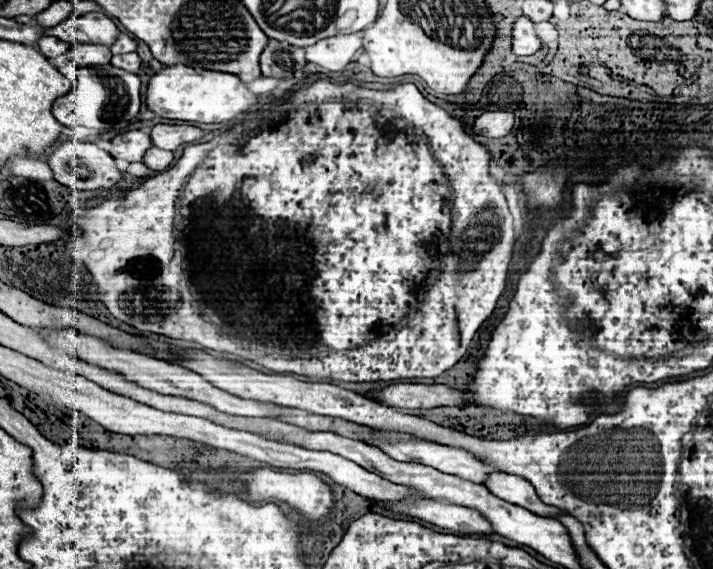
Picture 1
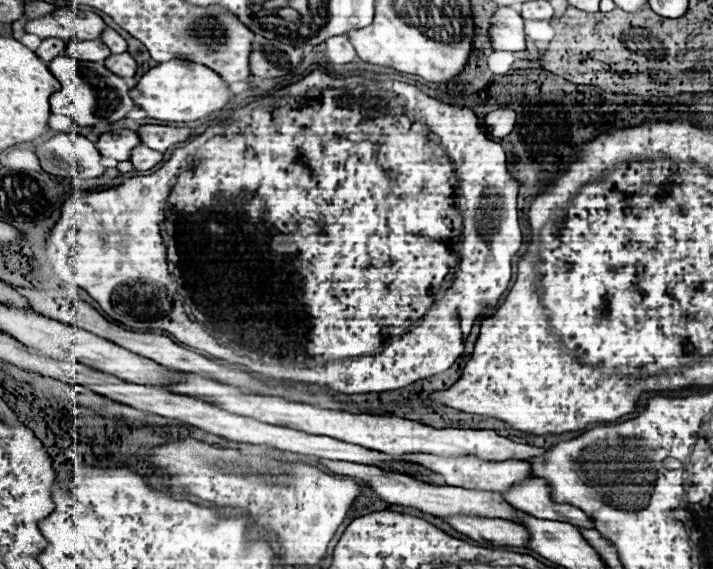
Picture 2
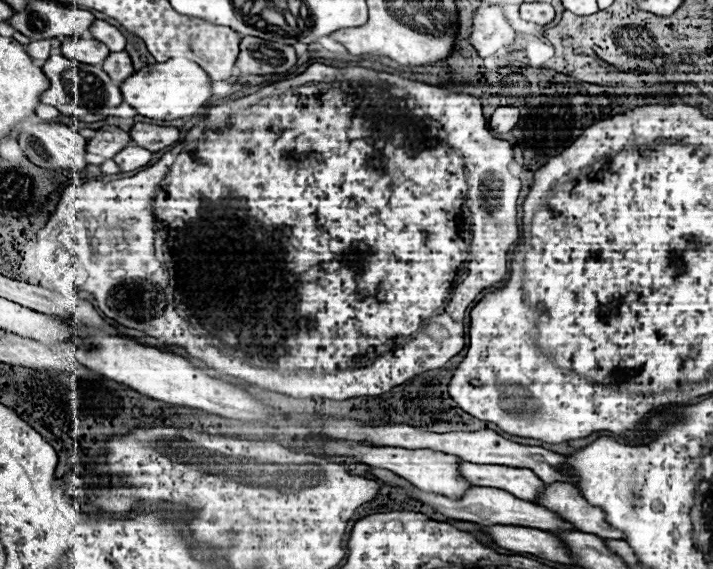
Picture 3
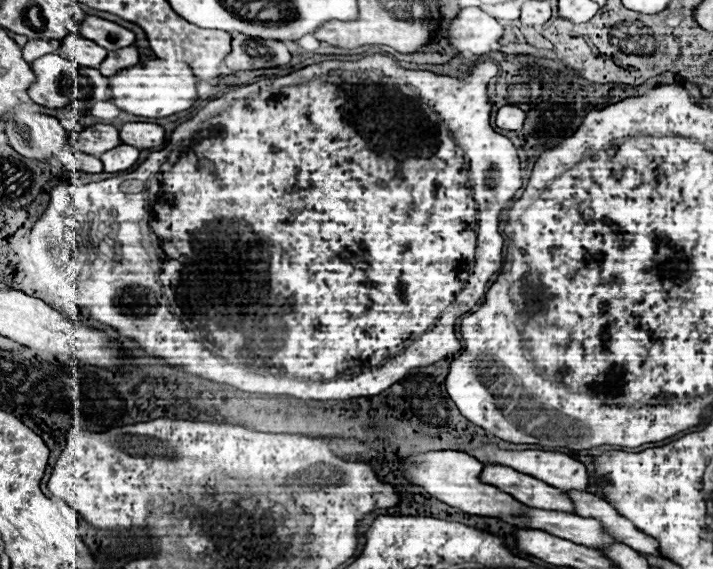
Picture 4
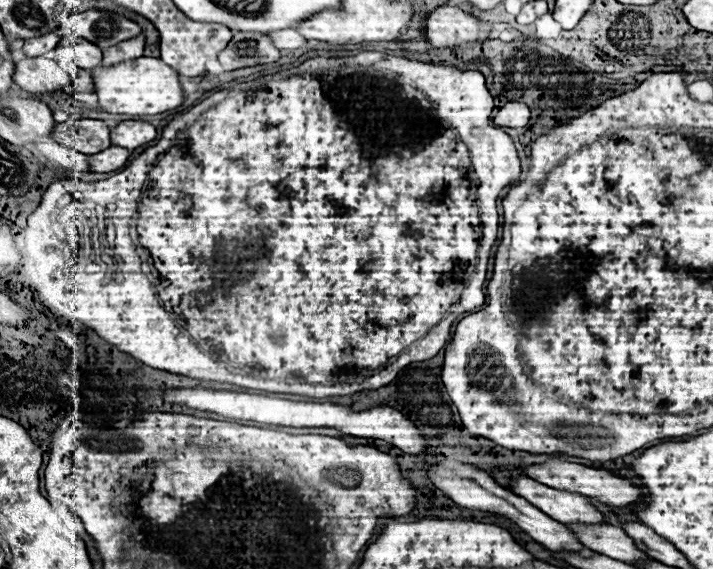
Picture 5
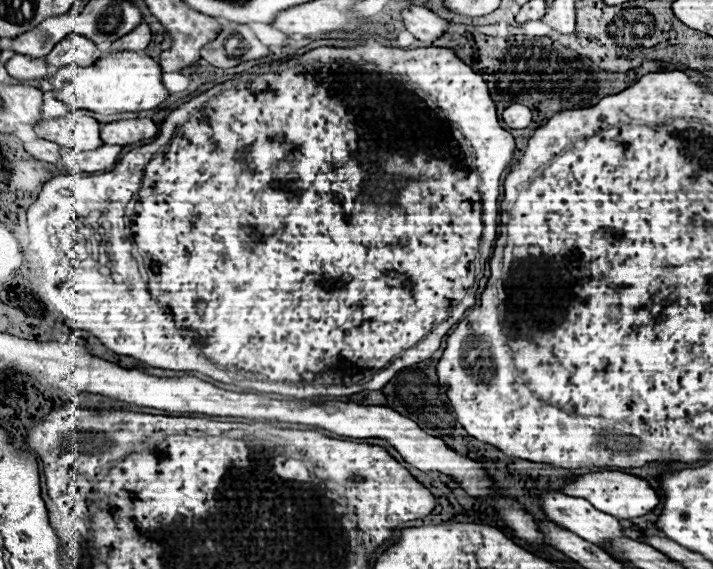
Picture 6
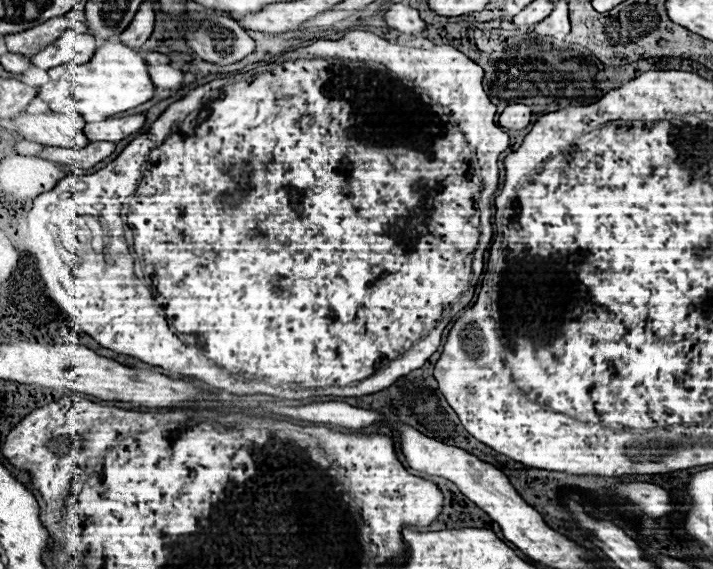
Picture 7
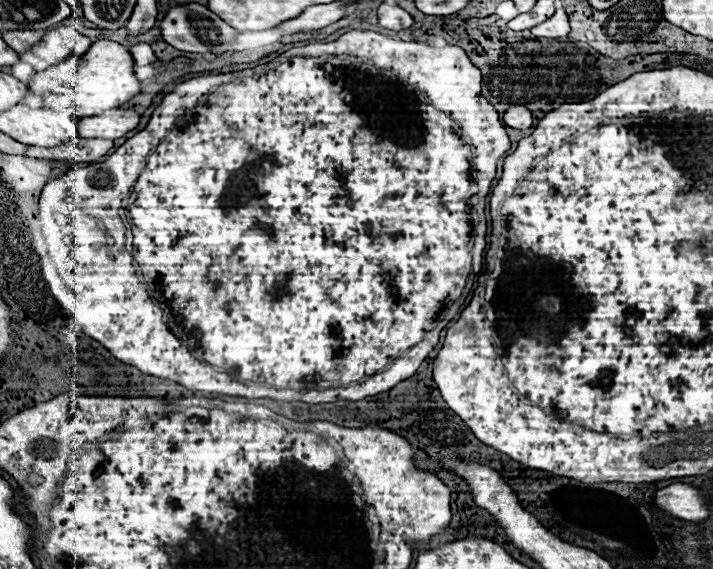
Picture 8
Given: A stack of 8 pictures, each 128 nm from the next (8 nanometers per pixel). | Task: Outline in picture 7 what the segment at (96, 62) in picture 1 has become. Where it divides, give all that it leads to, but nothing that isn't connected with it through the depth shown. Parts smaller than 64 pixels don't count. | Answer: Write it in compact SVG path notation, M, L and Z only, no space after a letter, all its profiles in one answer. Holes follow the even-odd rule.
M66 30L56 42L52 42L42 52L34 54L30 60L34 62L34 66L50 70L54 66L68 64L68 62L80 62L80 64L90 62L94 52L96 52L96 42L92 34Z

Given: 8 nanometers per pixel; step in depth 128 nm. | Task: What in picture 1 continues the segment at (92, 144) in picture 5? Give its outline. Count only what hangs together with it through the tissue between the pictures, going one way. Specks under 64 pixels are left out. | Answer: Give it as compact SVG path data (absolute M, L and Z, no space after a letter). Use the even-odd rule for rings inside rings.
M132 130L126 134L118 134L114 140L110 140L110 154L120 160L128 162L142 162L144 152L152 148L150 136L142 130Z

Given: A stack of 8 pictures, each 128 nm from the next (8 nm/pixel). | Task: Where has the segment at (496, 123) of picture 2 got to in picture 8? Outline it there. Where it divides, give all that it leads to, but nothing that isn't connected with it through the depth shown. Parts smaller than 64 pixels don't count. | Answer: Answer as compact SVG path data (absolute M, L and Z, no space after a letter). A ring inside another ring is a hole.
M510 106L504 116L502 116L502 122L508 126L508 128L516 128L516 130L526 130L532 126L532 116L530 116L530 110L526 106Z

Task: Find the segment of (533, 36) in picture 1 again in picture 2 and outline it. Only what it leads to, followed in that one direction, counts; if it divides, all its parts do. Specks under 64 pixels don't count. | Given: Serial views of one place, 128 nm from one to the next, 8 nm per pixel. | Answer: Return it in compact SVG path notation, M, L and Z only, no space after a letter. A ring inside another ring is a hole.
M498 8L492 20L490 38L494 50L508 50L508 52L522 52L526 50L526 32L524 20L512 8Z

